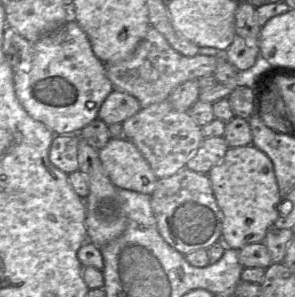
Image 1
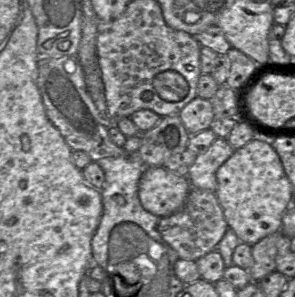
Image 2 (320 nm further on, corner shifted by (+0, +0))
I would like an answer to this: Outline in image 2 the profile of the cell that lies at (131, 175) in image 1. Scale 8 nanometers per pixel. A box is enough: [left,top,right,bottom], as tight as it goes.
[138,167,192,218]

